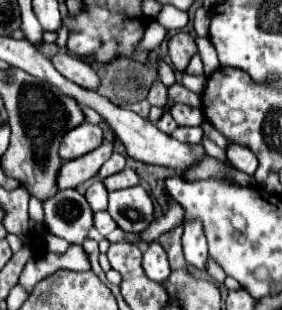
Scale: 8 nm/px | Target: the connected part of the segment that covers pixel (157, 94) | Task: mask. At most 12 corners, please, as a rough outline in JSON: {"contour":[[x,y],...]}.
{"contour":[[161,79],[151,85],[147,101],[151,105],[165,105],[167,87]]}

